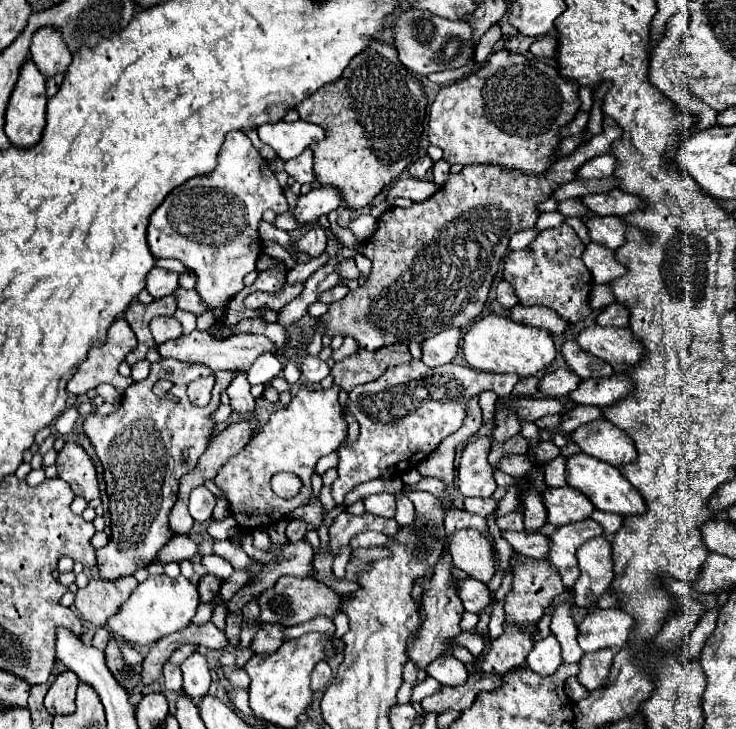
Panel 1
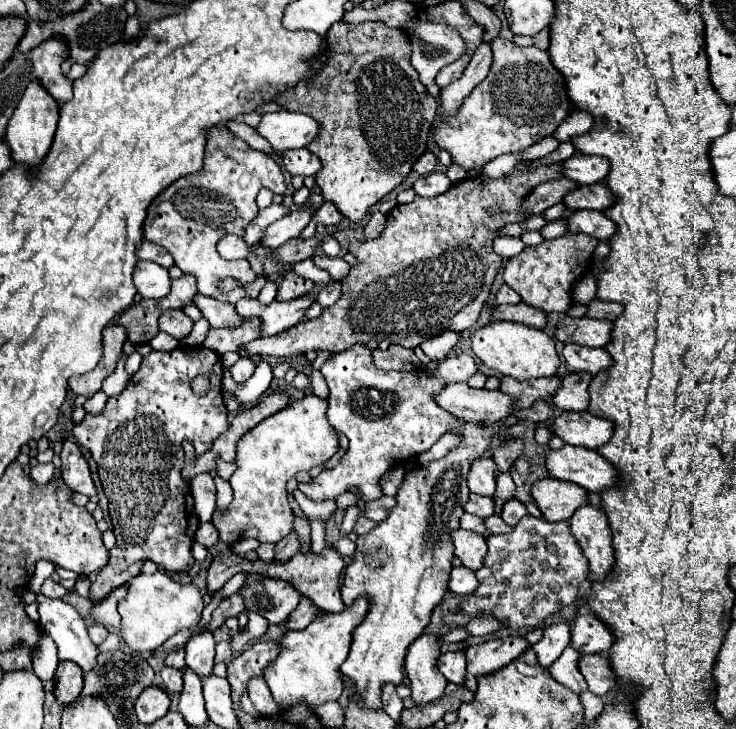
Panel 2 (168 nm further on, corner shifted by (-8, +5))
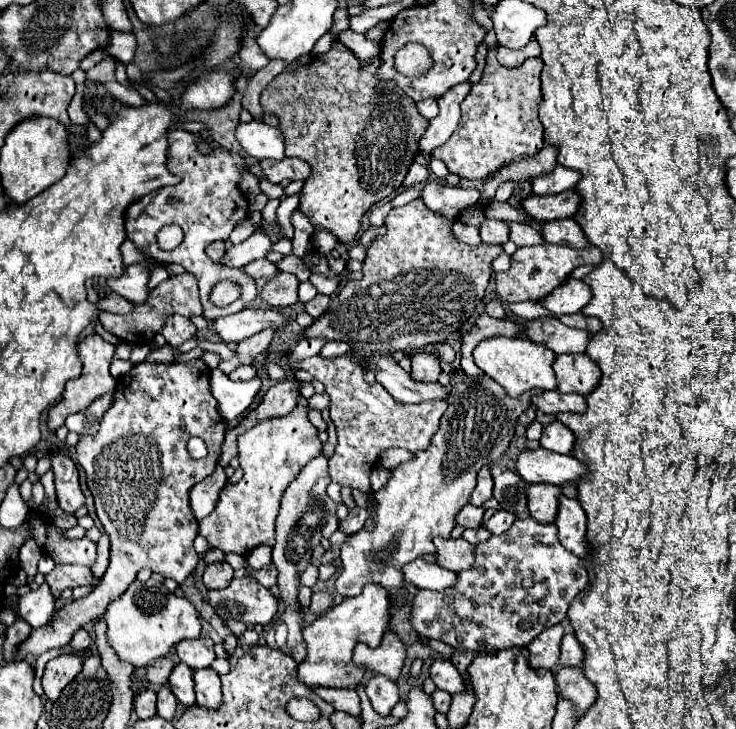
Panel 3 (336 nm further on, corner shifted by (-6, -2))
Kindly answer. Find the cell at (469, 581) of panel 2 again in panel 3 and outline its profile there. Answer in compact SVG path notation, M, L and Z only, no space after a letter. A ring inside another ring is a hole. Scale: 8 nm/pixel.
M421 558L407 564L403 574L409 584L413 584L417 588L427 588L427 590L447 590L457 584L455 572L449 572L435 562L427 562Z

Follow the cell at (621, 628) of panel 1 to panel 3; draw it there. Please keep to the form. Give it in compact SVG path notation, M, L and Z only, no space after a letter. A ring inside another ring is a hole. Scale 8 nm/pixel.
M573 632L565 634L565 638L561 642L559 664L561 666L583 666L583 660L585 660L585 650L583 650L581 642L577 640L577 636Z

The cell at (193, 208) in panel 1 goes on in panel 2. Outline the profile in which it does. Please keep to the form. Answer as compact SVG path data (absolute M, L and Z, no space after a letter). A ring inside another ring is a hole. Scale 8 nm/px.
M211 127L207 129L203 169L177 179L151 201L147 217L143 221L143 237L147 241L163 245L173 255L175 265L183 273L195 275L201 295L225 303L237 303L245 297L245 289L237 287L235 291L223 295L217 289L217 283L225 277L233 277L247 285L255 281L257 275L251 269L249 261L221 259L217 253L217 241L227 233L243 235L245 225L253 221L259 211L255 197L261 187L267 187L279 195L285 193L283 173L275 159L267 153L251 149L227 127Z

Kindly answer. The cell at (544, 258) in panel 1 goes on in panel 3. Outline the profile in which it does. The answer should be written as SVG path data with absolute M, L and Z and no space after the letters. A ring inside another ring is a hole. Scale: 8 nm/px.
M539 244L539 246L517 248L517 252L511 258L513 258L511 268L507 272L501 272L501 274L495 276L497 294L505 302L523 302L523 300L541 302L557 286L561 286L577 266L599 264L603 256L601 256L601 250L597 246L587 246L583 250L577 250L577 248L559 246L559 244Z

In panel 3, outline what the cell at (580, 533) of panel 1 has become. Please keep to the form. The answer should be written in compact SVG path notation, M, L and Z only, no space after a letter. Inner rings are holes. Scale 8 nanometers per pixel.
M517 518L513 526L487 542L477 544L471 570L459 572L459 582L453 590L433 592L419 590L411 602L411 624L425 638L435 638L451 644L455 650L501 650L527 646L537 634L567 618L569 602L585 588L587 572L581 570L581 560L565 550L557 538L555 524L541 524L533 518Z

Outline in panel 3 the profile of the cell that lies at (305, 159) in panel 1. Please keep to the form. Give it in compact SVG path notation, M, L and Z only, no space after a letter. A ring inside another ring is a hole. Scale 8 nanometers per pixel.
M283 158L283 160L263 160L261 168L265 172L265 176L275 182L281 184L283 180L305 180L311 172L309 164L301 158Z

